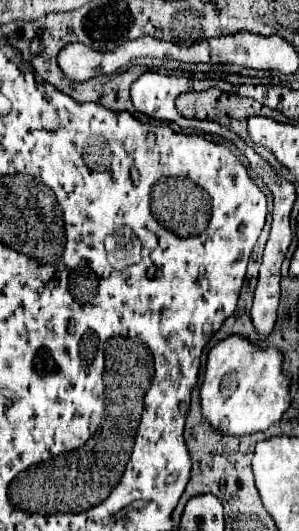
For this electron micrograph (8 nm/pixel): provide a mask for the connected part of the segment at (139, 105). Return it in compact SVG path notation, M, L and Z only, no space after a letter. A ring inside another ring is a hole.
M144 73L130 87L132 103L136 111L146 113L160 121L174 121L180 125L180 113L176 111L176 97L180 93L192 91L190 79L166 77L158 73Z

